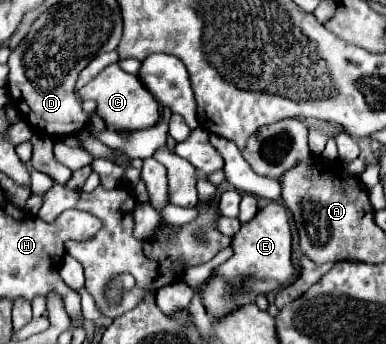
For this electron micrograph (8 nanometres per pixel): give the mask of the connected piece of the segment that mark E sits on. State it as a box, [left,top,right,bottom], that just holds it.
[202,201,294,319]

